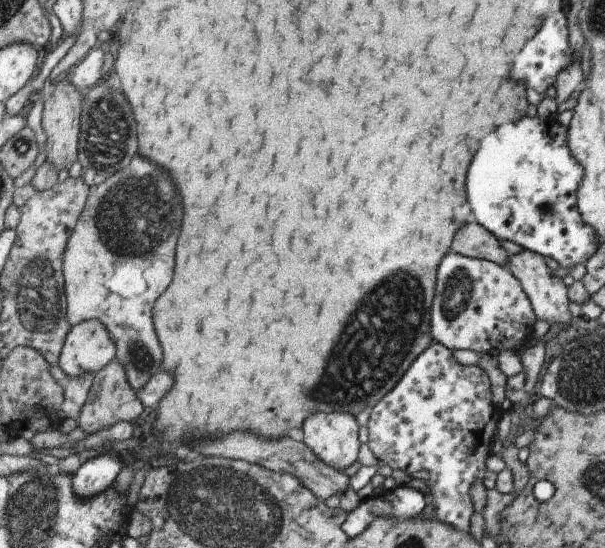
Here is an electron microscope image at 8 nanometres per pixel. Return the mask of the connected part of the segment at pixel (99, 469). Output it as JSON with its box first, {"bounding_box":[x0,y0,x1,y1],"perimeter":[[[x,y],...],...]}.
{"bounding_box":[73,453,125,501],"perimeter":[[[103,453],[99,457],[95,455],[75,473],[75,481],[73,481],[75,497],[89,501],[91,497],[99,497],[101,493],[107,493],[107,489],[113,487],[123,467],[125,465],[115,453]]]}

